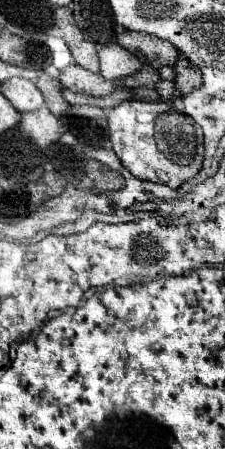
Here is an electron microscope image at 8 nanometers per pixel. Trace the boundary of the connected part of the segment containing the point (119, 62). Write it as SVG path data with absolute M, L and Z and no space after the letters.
M118 43L102 45L98 51L98 57L100 57L100 75L104 79L126 77L142 67L138 57L132 55L128 49L120 47Z

